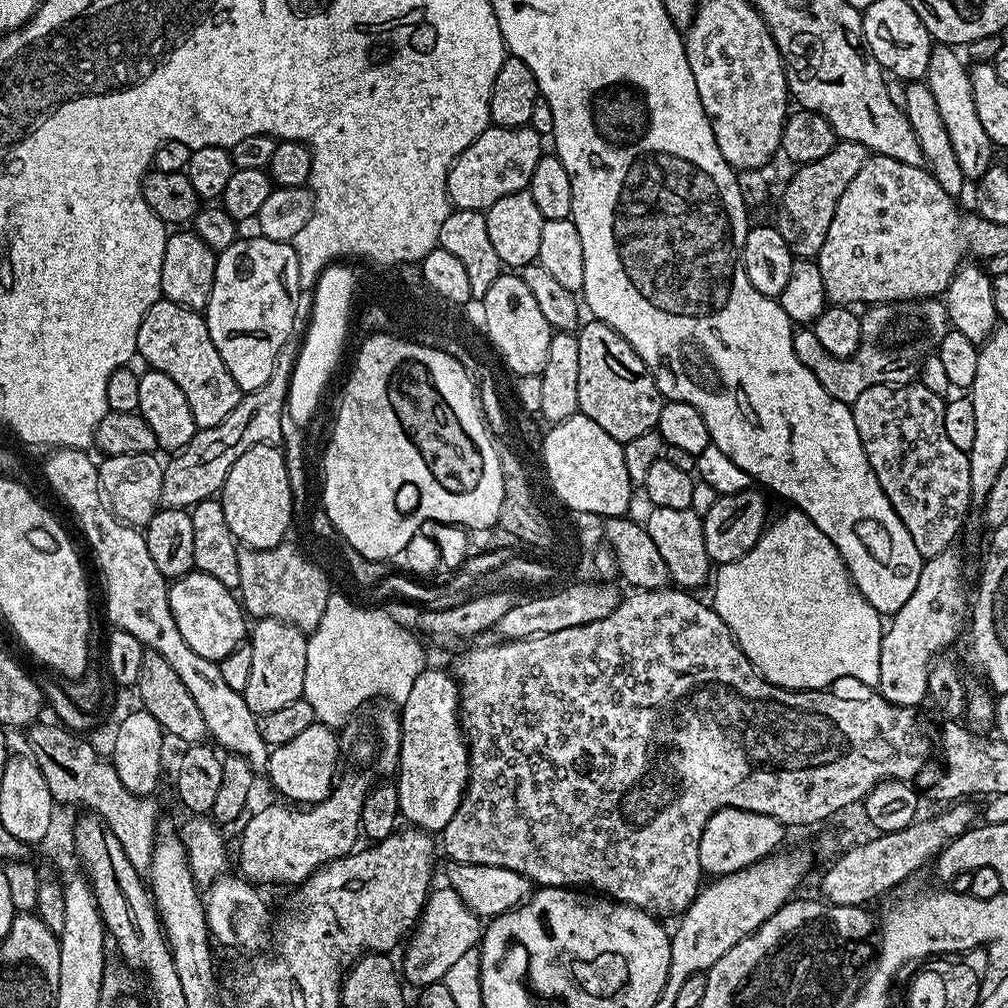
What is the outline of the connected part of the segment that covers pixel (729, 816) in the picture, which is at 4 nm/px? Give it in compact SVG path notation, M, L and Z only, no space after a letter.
M737 808L718 810L706 822L702 838L698 842L700 871L715 878L757 864L759 860L765 860L781 847L779 844L784 840L784 832L785 825L779 824L766 814L754 814Z

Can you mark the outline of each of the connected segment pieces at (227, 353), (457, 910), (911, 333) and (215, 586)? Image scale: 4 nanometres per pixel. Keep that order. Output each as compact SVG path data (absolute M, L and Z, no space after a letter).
M259 234L253 240L237 238L225 252L219 253L214 270L214 286L210 290L206 319L210 338L230 370L230 378L239 386L241 393L258 390L274 374L274 366L282 346L293 339L292 327L296 324L296 299L302 296L298 282L298 258L291 243L267 240Z
M451 886L438 888L429 891L424 910L407 941L409 944L408 949L404 952L402 976L409 985L411 985L410 983L416 984L415 986L441 983L445 974L450 970L450 966L454 966L454 962L458 962L458 958L469 955L480 943L481 917L475 916L468 909L466 902L462 902L460 895Z
M943 299L895 300L892 304L873 304L863 309L858 350L845 360L826 354L811 327L804 326L793 331L792 341L798 362L802 362L802 366L806 366L806 370L822 382L826 394L851 406L858 394L862 394L862 390L870 390L870 386L913 383L920 371L921 361L935 353L948 331L948 311Z
M195 570L187 572L169 583L168 598L178 634L182 634L186 646L190 646L194 654L219 662L225 660L239 644L245 643L246 613L233 589L222 586L218 578L210 578L210 574Z

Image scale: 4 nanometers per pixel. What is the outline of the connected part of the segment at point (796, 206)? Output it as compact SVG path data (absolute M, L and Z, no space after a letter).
M840 140L826 154L826 158L818 158L818 162L801 164L796 173L788 180L784 193L780 196L780 209L776 212L774 226L786 238L786 246L796 258L815 258L822 250L822 242L826 242L826 234L830 230L830 222L834 218L834 210L838 206L838 198L842 198L842 190L850 186L850 181L862 170L868 161L869 151L858 142Z

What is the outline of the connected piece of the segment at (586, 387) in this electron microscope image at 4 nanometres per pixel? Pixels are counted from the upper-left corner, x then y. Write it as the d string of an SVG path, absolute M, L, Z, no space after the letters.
M592 318L578 332L579 415L590 418L621 442L653 431L666 402L642 358L609 324Z

